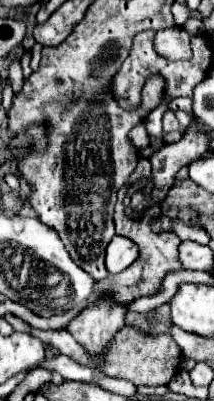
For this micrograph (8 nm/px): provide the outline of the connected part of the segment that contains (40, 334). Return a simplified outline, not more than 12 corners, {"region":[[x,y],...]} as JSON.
{"region":[[37,331],[31,335],[55,345],[63,355],[89,367],[89,355],[69,331]]}

